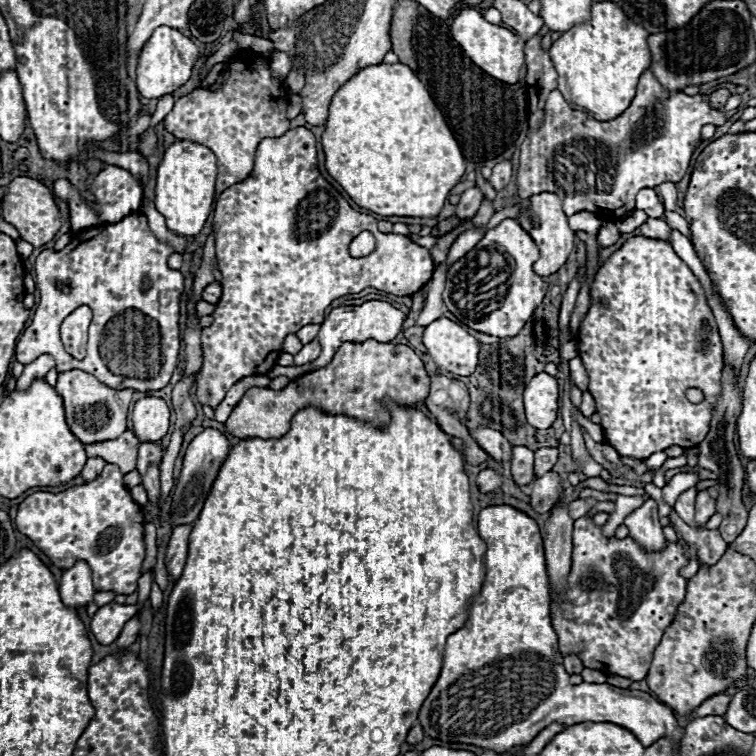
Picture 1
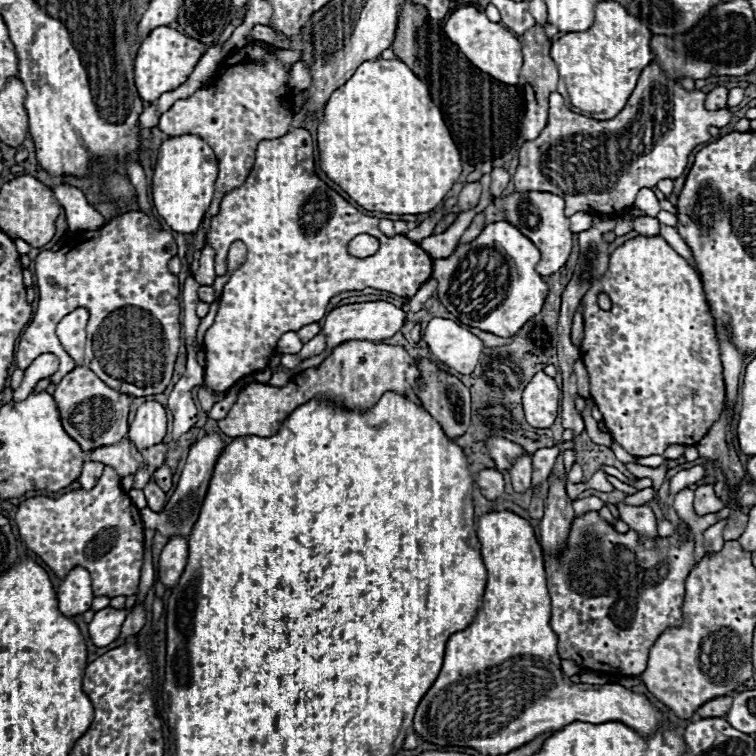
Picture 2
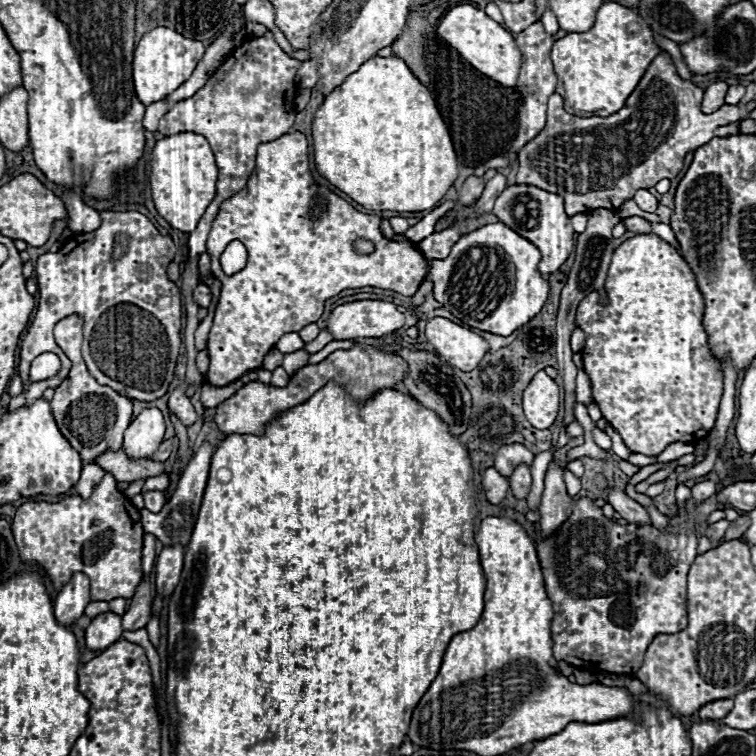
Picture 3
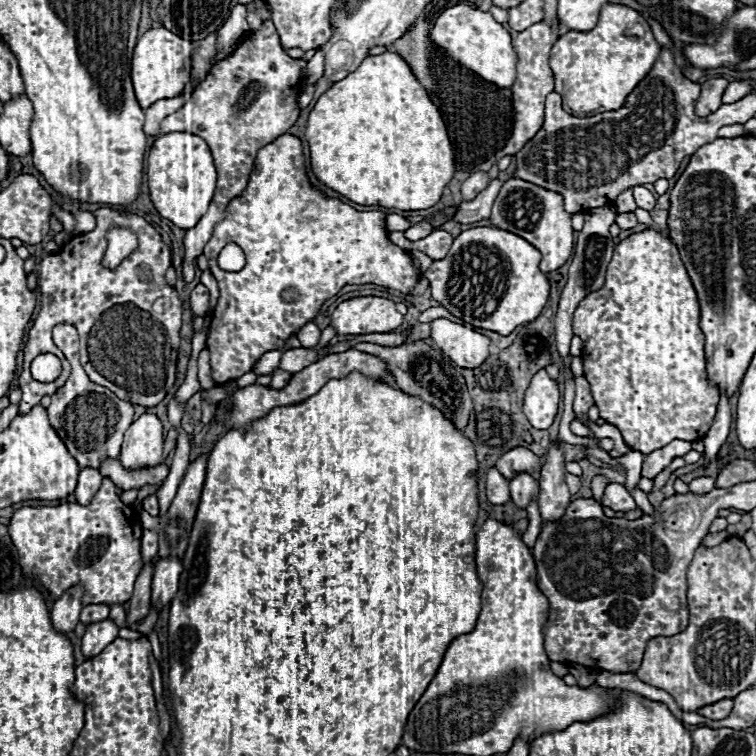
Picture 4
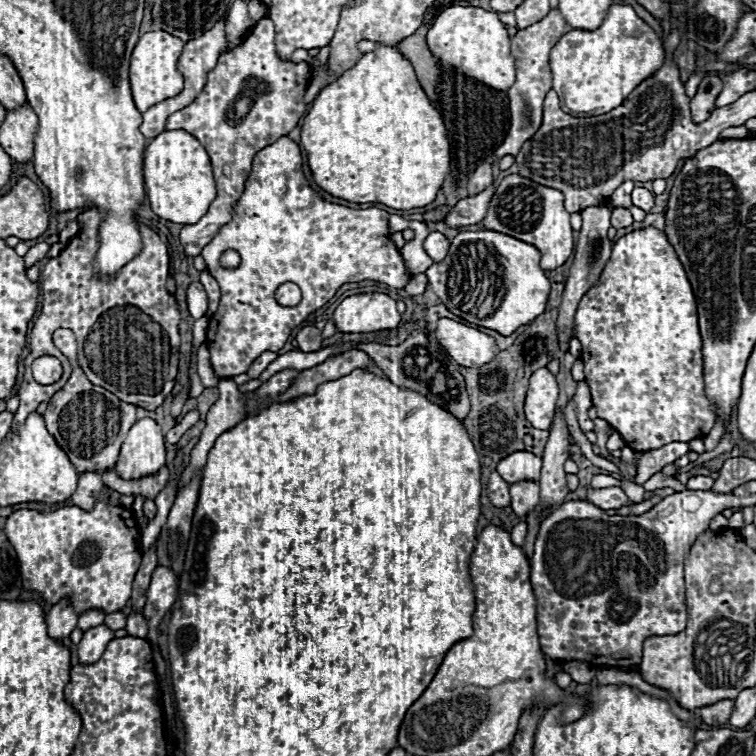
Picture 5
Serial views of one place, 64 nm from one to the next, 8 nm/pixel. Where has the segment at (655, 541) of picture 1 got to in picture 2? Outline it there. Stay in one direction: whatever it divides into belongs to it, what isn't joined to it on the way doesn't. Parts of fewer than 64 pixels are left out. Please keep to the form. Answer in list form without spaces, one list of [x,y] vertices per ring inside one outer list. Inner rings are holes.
[[[616,502],[620,518],[636,532],[644,532],[646,536],[658,536],[656,532],[656,516],[648,506],[628,506],[624,502]]]

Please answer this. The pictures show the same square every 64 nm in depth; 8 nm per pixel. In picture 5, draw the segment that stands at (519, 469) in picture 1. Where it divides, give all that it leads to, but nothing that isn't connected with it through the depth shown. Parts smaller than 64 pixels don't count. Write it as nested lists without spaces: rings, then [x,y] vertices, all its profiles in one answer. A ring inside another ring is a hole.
[[[524,480],[520,484],[512,484],[510,486],[510,496],[512,496],[512,510],[518,518],[524,518],[540,502],[538,484],[530,482],[530,480]]]

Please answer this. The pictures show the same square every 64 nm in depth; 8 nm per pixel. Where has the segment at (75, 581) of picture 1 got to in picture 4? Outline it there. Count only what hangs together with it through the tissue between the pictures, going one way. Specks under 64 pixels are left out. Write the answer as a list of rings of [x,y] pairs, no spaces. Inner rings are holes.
[[[70,588],[68,592],[64,592],[62,598],[58,598],[50,610],[50,620],[54,630],[58,630],[60,634],[68,634],[76,628],[76,624],[80,622],[80,588]]]

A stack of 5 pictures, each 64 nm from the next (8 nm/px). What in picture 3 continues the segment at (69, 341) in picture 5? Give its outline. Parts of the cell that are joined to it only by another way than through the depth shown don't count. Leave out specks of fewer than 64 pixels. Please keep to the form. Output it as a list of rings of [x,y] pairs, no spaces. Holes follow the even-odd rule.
[[[70,316],[70,318],[60,320],[54,326],[54,338],[56,340],[82,340],[80,324],[82,324],[82,320],[78,316]],[[68,344],[64,348],[66,356],[72,360],[72,370],[68,378],[56,388],[54,398],[50,400],[50,410],[56,420],[58,430],[70,442],[70,446],[80,454],[82,464],[92,464],[106,450],[120,450],[122,436],[128,424],[132,422],[132,400],[120,396],[108,386],[100,386],[86,370],[86,364],[80,356],[78,344]]]

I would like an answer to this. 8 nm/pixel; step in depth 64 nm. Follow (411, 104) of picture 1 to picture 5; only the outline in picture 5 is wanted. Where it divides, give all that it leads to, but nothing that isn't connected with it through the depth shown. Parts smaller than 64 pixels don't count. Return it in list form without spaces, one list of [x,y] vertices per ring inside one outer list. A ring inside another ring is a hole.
[[[380,42],[374,52],[362,54],[354,68],[322,88],[302,124],[300,146],[308,154],[314,182],[332,196],[350,202],[380,202],[390,208],[410,210],[434,202],[446,174],[450,172],[450,144],[440,112],[424,94],[408,58],[396,48]]]

